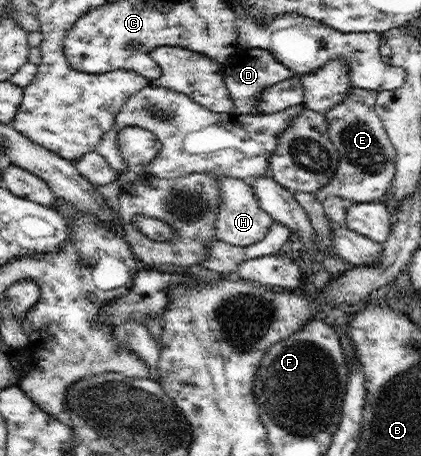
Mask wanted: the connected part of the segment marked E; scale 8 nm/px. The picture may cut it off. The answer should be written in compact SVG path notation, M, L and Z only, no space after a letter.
M351 86L347 96L324 113L327 119L329 139L339 152L338 172L314 193L323 202L327 197L343 197L347 201L369 203L389 197L397 153L388 138L382 121L376 112L378 91Z

